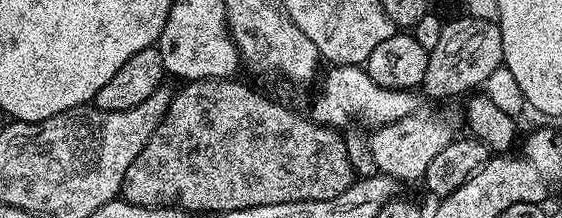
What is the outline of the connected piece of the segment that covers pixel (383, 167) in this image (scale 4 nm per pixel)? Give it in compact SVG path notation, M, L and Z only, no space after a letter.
M414 113L394 123L385 123L368 136L372 157L382 176L404 181L404 179L424 180L427 165L455 138L453 123L441 115L421 115Z

